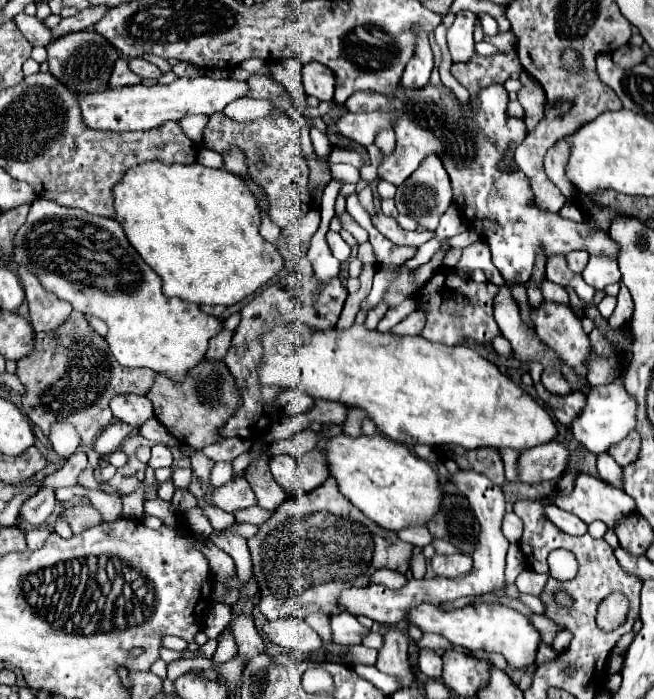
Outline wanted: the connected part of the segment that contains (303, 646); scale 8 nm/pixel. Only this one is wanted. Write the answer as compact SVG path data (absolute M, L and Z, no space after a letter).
M295 616L267 620L263 624L263 634L269 642L289 652L301 652L301 656L309 656L323 646L319 634Z

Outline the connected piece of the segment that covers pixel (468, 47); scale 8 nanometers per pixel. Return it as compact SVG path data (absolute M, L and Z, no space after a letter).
M461 10L455 14L453 26L447 30L447 46L453 62L469 62L475 54L473 24L477 16L471 10Z

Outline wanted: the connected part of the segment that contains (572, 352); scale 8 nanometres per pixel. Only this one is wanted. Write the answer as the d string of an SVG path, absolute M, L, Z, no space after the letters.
M543 300L541 306L531 308L531 322L539 338L543 338L543 342L563 358L563 362L571 362L571 366L583 374L589 354L589 338L573 310L565 304Z

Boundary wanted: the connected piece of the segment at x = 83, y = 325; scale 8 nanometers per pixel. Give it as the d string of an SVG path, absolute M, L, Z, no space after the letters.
M73 312L55 342L47 334L33 336L33 350L17 360L17 378L25 386L21 408L47 438L55 422L69 422L75 426L81 446L91 448L97 436L111 424L109 400L119 394L145 396L153 386L155 372L149 368L125 368L115 362L105 338L87 324L81 312Z

